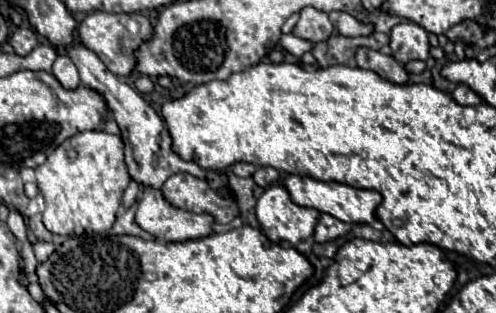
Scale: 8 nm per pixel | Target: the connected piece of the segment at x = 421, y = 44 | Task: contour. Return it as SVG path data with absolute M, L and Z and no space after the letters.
M405 22L397 24L391 30L391 52L397 62L407 64L411 60L427 60L429 58L429 40L427 32L415 24L415 22Z

